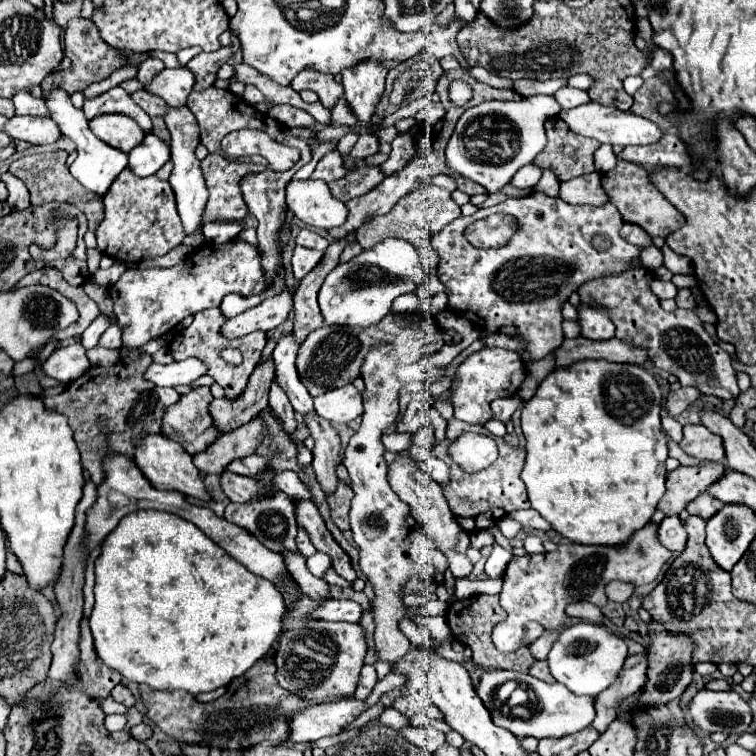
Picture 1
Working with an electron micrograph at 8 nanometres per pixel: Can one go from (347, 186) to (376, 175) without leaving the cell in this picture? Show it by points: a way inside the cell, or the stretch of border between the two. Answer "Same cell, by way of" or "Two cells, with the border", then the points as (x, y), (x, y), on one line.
Same cell, by way of (355, 189)

